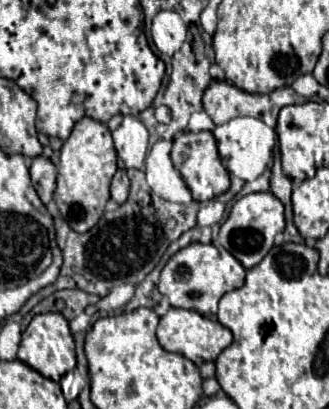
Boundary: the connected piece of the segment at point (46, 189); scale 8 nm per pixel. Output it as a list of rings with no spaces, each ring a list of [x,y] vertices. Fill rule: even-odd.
[[[39,154],[31,160],[29,164],[31,170],[31,182],[39,194],[39,198],[49,204],[53,192],[55,192],[55,178],[57,178],[57,166],[53,164],[51,158]]]

